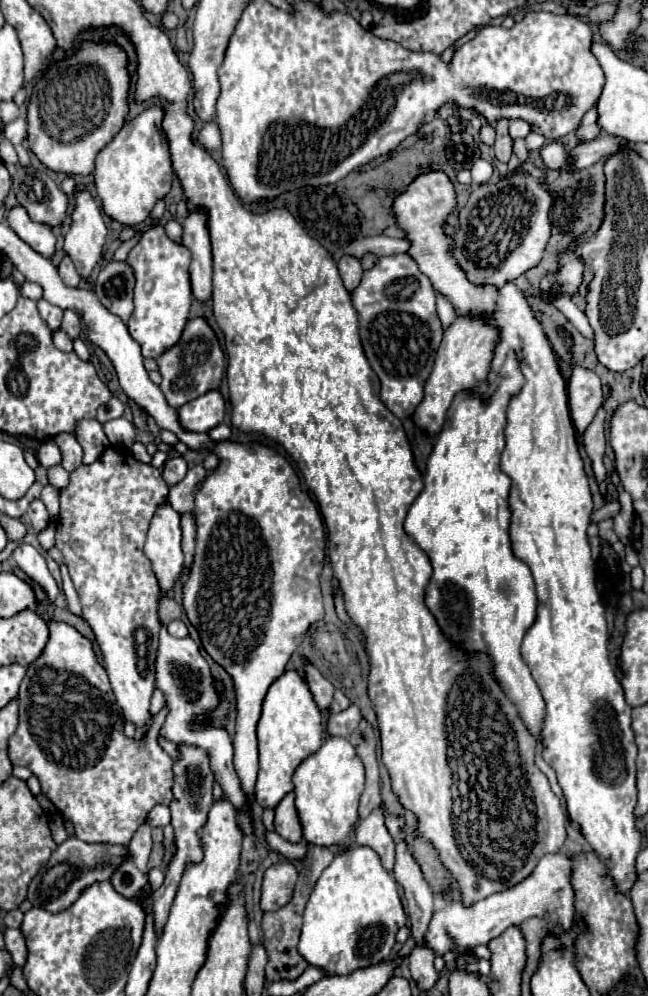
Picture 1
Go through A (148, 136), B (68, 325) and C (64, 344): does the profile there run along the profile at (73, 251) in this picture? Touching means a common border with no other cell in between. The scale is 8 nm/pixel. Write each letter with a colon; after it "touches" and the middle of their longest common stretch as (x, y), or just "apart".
A: touches (99, 202)
B: apart
C: apart

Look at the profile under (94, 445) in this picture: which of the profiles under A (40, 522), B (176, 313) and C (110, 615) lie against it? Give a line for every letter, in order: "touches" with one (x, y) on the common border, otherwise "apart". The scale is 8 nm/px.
A: apart
B: apart
C: touches (97, 458)

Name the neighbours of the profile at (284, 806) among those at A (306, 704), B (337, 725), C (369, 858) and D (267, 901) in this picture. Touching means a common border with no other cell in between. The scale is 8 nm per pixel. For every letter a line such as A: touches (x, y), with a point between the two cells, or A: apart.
A: touches (282, 797)
B: apart
C: apart
D: apart

